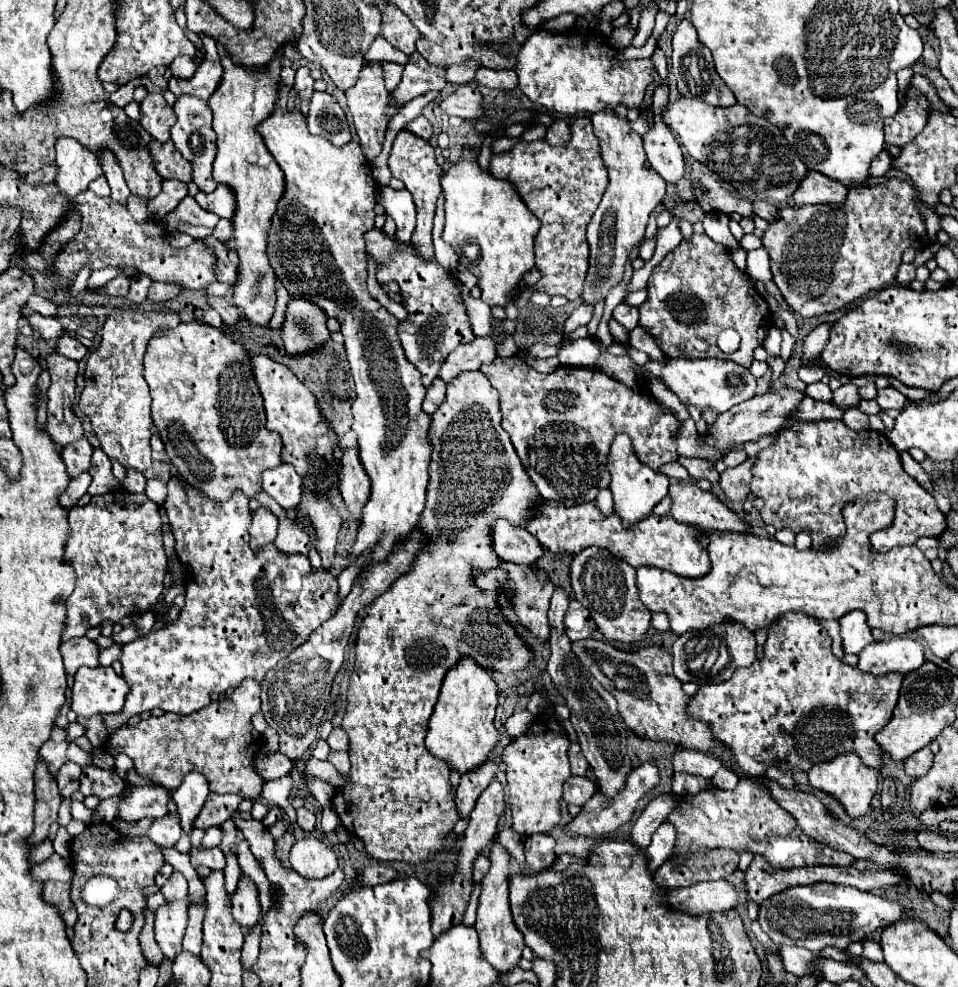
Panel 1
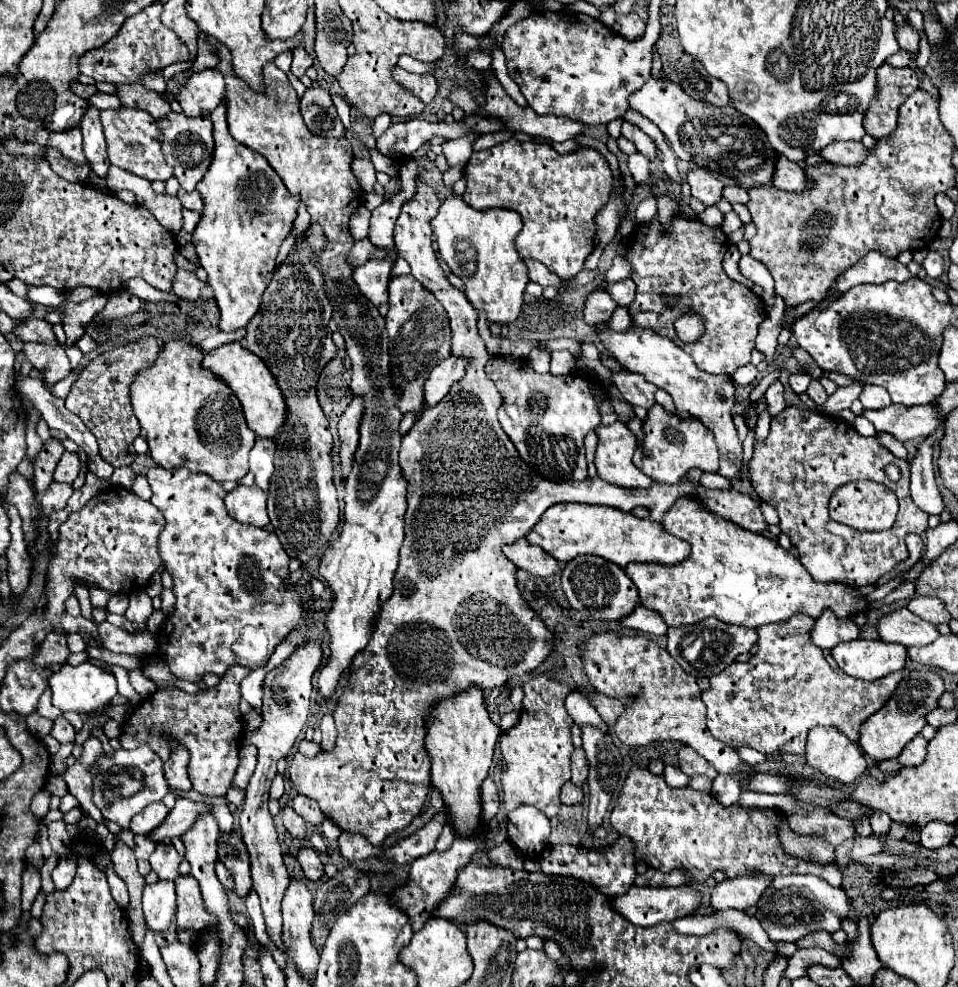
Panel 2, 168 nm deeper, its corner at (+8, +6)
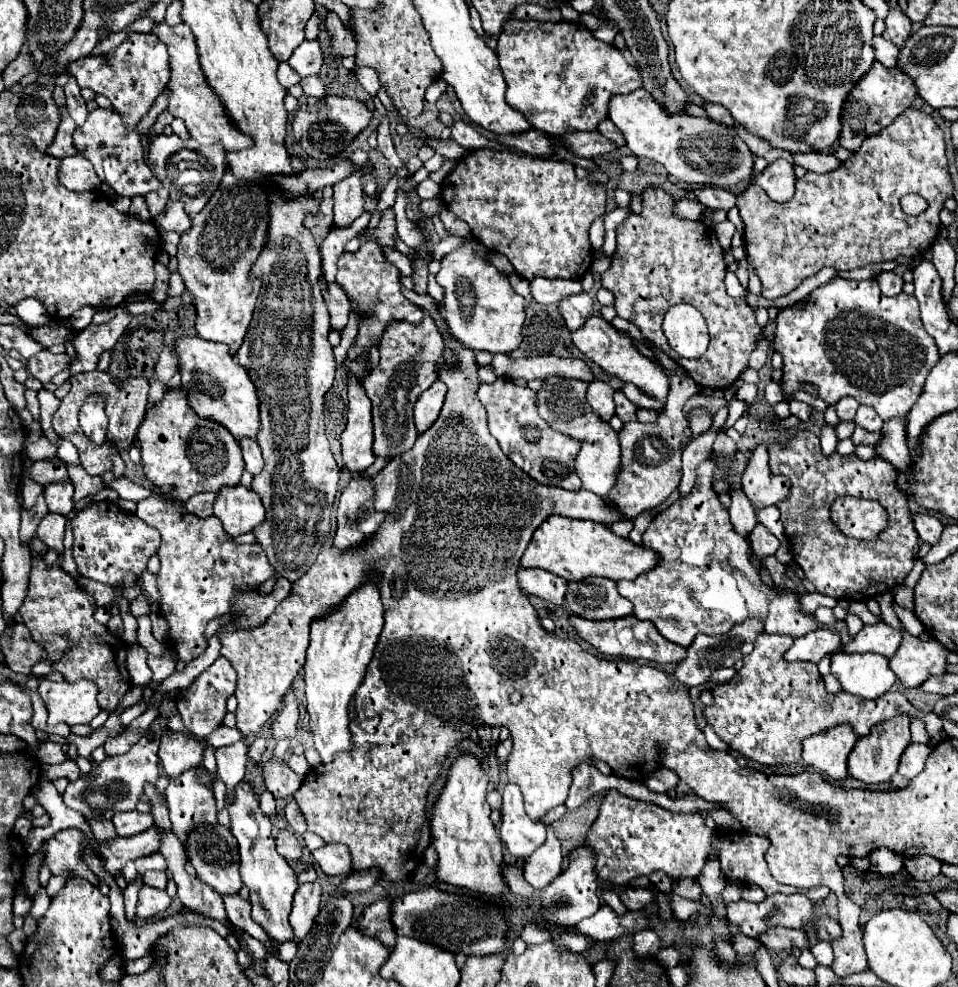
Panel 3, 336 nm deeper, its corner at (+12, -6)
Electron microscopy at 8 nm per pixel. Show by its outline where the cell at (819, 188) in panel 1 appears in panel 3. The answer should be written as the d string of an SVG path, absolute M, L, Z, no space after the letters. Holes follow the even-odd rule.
M778 158L776 162L768 164L766 170L758 176L754 176L754 182L774 200L774 202L788 202L794 196L794 184L796 184L796 174L794 166Z

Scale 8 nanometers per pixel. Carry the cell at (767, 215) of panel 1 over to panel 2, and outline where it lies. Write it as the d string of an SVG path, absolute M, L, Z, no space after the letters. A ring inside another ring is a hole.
M726 186L724 188L724 198L734 206L734 204L748 204L750 196L748 196L748 190L746 188L740 188L740 186Z

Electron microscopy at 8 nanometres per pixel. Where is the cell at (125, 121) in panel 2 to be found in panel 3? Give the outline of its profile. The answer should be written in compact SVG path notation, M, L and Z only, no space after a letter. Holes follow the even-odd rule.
M96 108L88 114L86 124L74 130L74 148L94 166L98 178L114 188L120 196L144 196L152 190L158 190L162 184L154 178L150 166L144 162L142 144L136 130L128 130L122 118L104 108Z

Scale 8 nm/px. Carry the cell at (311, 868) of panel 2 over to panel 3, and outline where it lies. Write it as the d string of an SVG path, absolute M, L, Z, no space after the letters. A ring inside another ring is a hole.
M318 882L302 884L296 890L292 912L288 918L290 926L294 928L296 940L302 940L302 936L306 936L306 932L310 932L310 928L314 926L314 918L318 916L318 910L320 910L320 894L322 894L322 888Z

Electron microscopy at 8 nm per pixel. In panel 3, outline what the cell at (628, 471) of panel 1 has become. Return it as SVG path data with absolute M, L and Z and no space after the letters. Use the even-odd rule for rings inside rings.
M548 376L544 378L544 386L536 392L538 414L546 422L550 422L550 428L566 436L572 436L574 440L580 440L582 448L576 458L576 474L582 480L582 488L604 498L610 492L610 488L616 484L616 472L620 466L620 442L612 426L602 418L598 418L594 412L590 412L592 408L586 400L586 390L588 390L588 382L584 380Z

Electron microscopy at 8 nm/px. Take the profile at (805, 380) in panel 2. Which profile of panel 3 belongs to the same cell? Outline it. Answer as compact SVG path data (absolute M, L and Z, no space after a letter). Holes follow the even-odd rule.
M768 382L768 384L766 384L766 388L764 388L764 398L766 398L770 404L782 402L782 400L784 400L784 396L782 396L780 384L776 384L776 382Z

